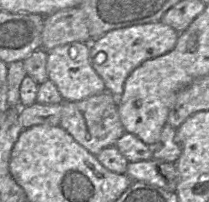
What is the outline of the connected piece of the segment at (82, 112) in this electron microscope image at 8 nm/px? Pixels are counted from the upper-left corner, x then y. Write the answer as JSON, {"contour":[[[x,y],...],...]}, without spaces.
{"contour":[[[108,91],[80,101],[62,101],[59,126],[94,156],[104,148],[115,146],[117,140],[125,133],[118,115],[117,97]]]}

